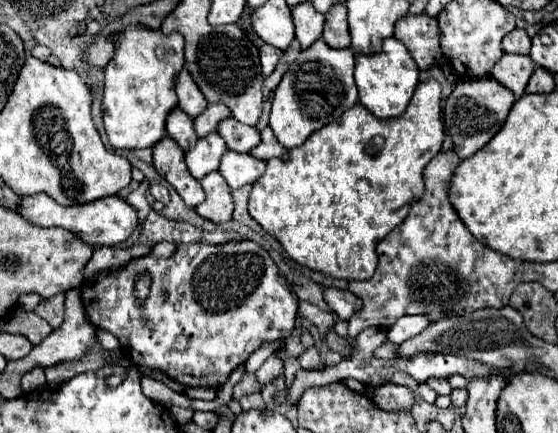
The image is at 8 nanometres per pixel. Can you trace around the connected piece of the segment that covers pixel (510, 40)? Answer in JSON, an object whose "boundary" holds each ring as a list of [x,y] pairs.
{"boundary":[[[514,29],[504,35],[502,39],[502,49],[504,53],[520,53],[528,55],[530,53],[530,37],[524,29]]]}

